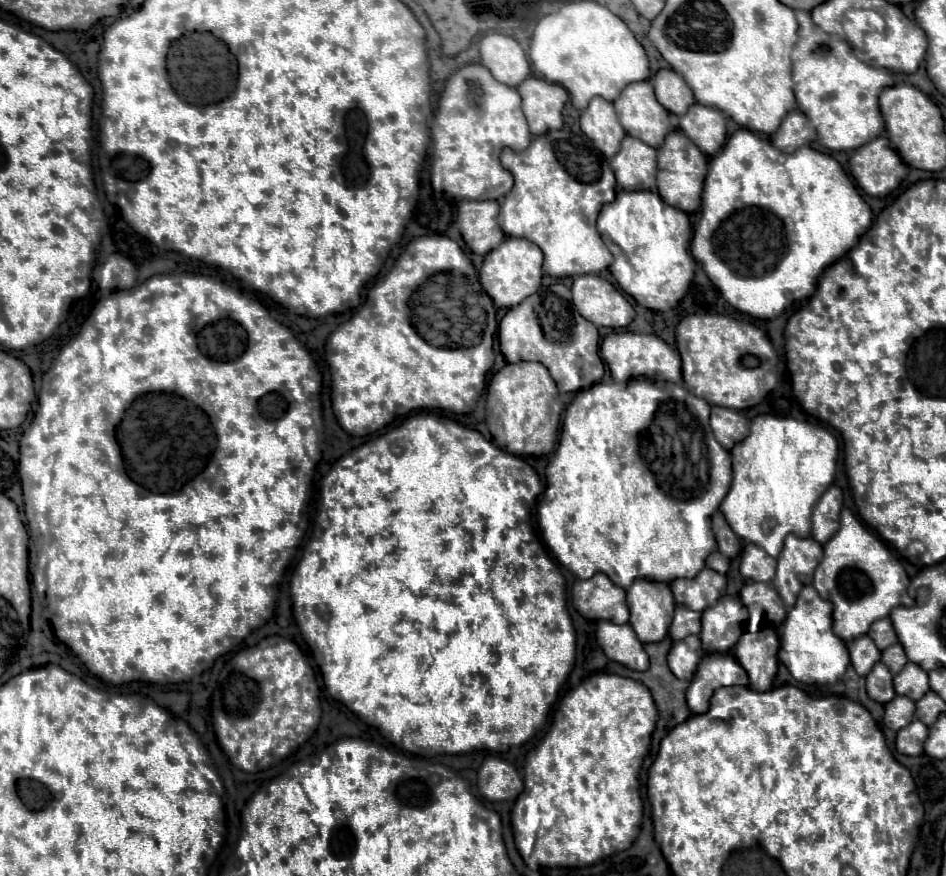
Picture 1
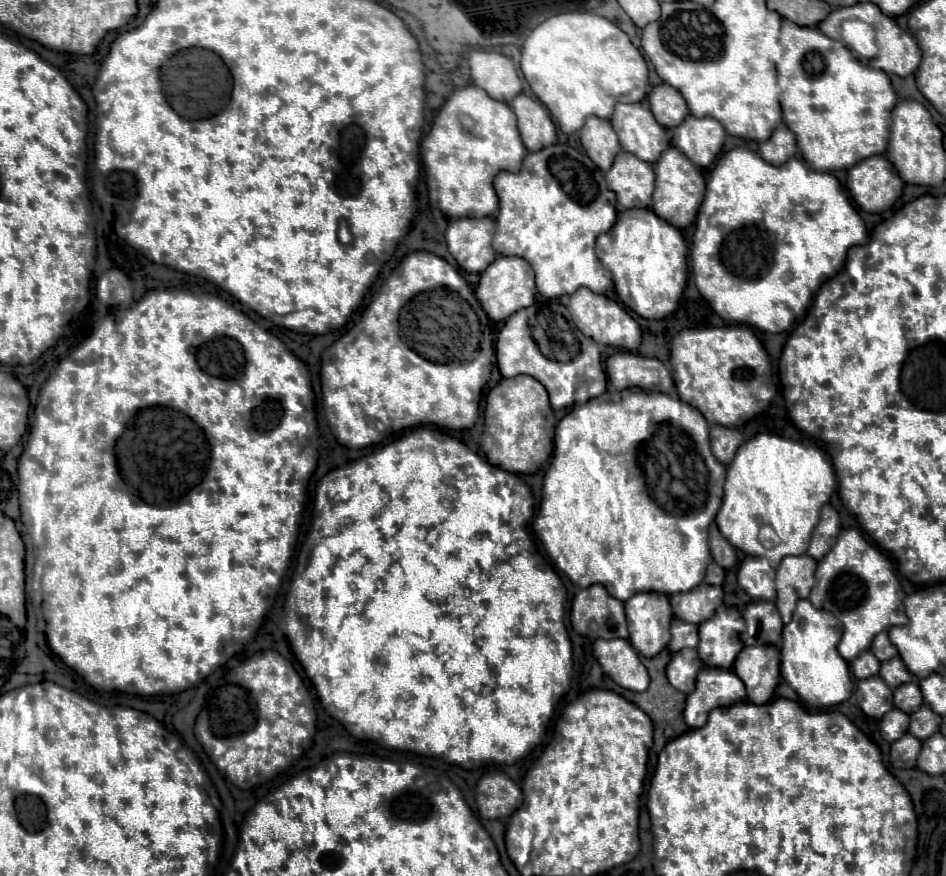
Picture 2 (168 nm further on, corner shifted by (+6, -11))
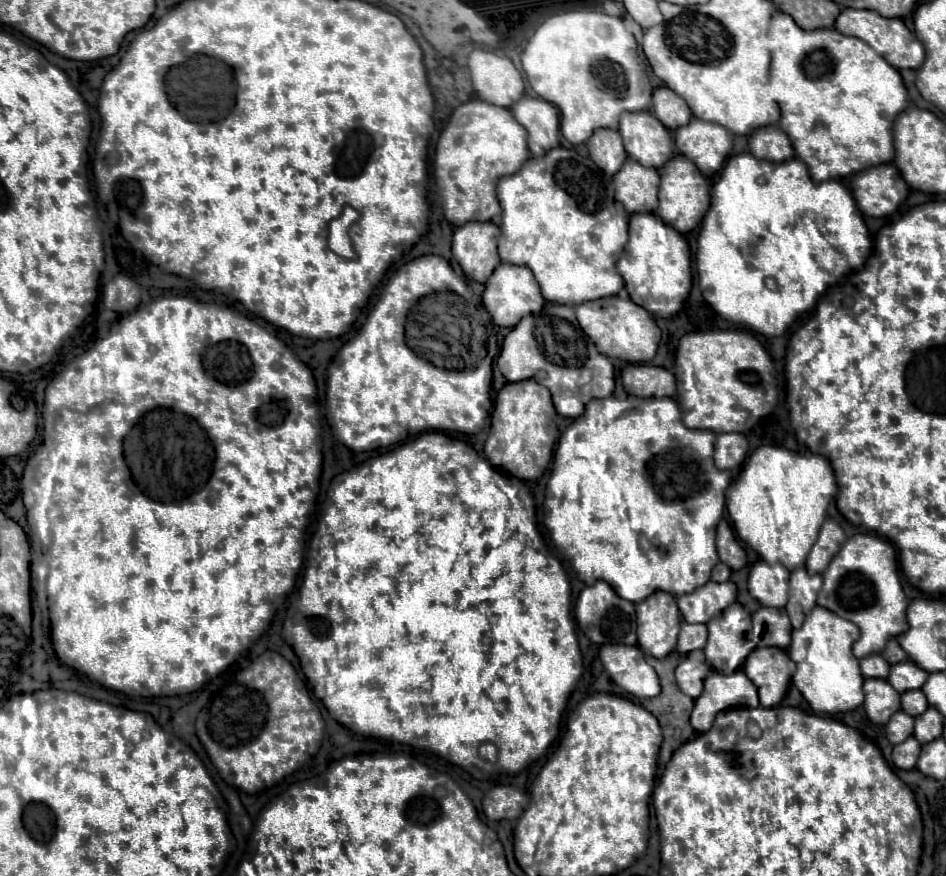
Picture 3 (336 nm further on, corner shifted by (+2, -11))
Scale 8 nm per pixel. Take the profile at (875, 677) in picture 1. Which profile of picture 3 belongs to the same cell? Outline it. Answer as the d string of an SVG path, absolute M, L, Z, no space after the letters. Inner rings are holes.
M867 678L863 684L865 692L865 712L871 722L887 724L889 718L901 708L901 696L887 680Z

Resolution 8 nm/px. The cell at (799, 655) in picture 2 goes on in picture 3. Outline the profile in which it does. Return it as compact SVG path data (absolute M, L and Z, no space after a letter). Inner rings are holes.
M821 606L813 608L799 630L793 630L793 640L789 646L789 656L797 664L793 684L799 688L813 712L839 714L855 710L859 704L863 704L863 676L859 670L859 660L851 650L859 634L861 632L857 626L853 626L853 622Z

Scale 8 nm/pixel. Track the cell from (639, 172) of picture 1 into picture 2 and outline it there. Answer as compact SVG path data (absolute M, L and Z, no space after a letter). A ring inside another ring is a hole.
M619 152L605 174L609 190L617 194L619 208L649 208L653 194L653 166L629 152Z

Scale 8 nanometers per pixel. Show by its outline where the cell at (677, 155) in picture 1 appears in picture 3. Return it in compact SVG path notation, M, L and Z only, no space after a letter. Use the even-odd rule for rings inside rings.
M677 154L675 158L671 158L671 162L667 162L661 174L657 216L665 224L673 226L677 232L687 234L701 222L705 210L709 210L709 182L699 174L699 170L685 156Z

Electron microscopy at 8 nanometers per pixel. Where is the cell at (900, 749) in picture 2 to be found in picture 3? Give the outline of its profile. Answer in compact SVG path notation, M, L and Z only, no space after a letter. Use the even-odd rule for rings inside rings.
M909 736L905 742L893 746L893 756L891 756L891 760L893 760L893 764L895 764L897 768L901 768L901 770L911 770L911 768L915 768L915 764L917 764L919 752L921 752L921 744L919 744L913 736Z

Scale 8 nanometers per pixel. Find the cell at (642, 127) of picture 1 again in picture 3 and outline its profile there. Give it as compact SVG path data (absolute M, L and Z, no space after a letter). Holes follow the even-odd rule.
M625 112L621 116L619 134L623 136L623 144L625 144L629 158L641 162L641 166L661 168L673 156L673 138L671 138L669 130L655 118L653 112L635 112L635 114Z

